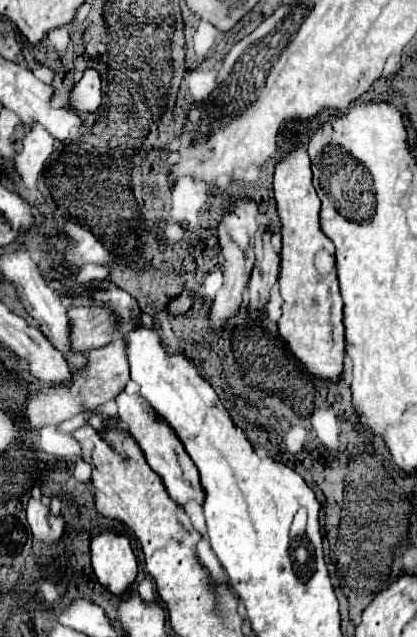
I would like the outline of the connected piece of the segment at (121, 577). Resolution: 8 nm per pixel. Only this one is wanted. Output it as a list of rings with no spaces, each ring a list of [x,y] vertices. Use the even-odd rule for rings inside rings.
[[[105,530],[91,540],[91,564],[97,580],[121,598],[137,576],[137,560],[129,536],[111,530]]]

